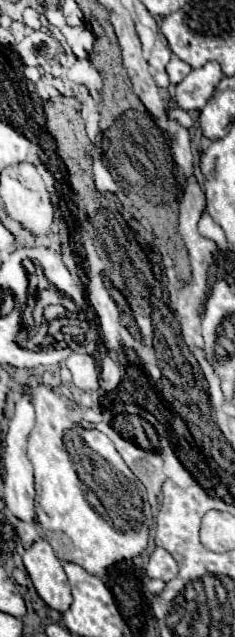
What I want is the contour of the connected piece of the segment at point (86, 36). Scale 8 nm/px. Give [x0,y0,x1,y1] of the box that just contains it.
[60,21,95,53]

